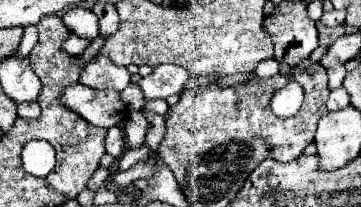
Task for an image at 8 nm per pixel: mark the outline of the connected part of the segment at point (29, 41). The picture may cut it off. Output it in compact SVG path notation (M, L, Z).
M27 27L25 33L23 33L23 39L21 39L21 45L19 45L17 53L29 55L35 45L37 45L37 29L35 27Z

